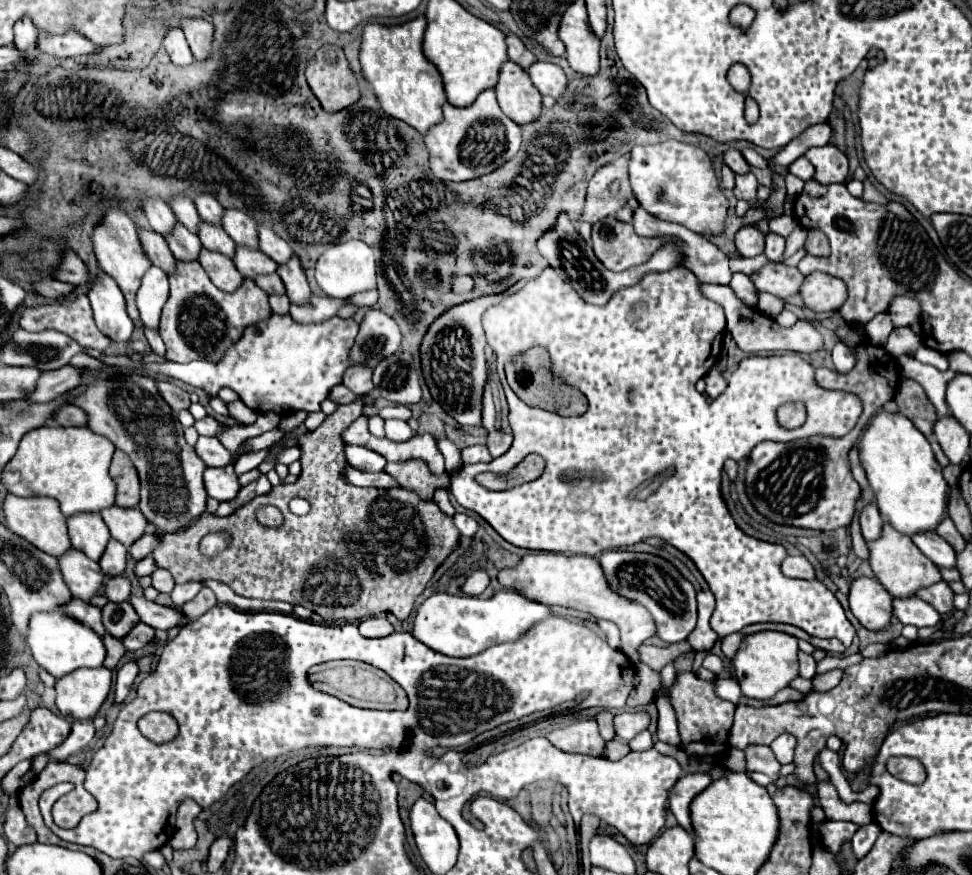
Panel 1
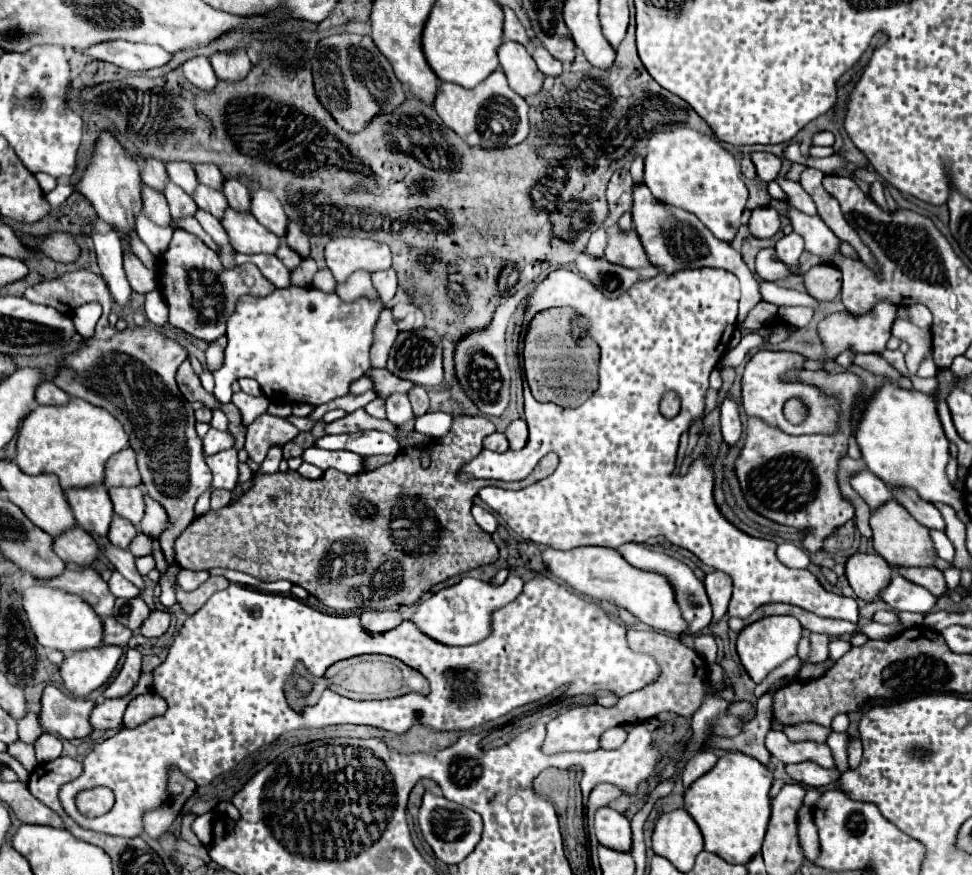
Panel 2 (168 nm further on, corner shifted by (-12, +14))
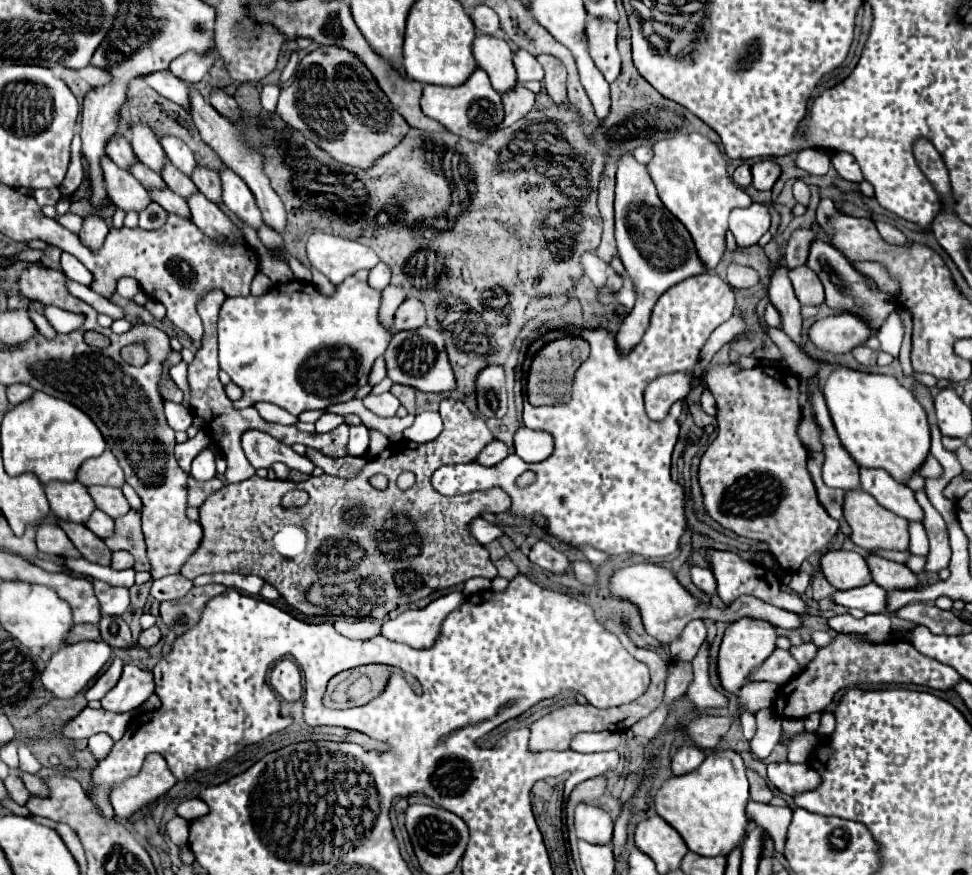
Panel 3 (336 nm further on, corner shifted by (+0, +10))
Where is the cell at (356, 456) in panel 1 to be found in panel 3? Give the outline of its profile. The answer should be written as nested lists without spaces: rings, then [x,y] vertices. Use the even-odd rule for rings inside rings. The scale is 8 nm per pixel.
[[[364,424],[360,426],[350,426],[350,442],[348,442],[348,450],[352,456],[364,456],[368,450],[368,428]]]

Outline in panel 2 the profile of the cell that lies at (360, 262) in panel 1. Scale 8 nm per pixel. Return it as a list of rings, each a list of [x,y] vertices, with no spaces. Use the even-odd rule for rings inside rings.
[[[344,236],[334,238],[326,244],[326,264],[332,270],[336,282],[346,282],[348,276],[356,270],[378,272],[388,270],[392,256],[390,248],[372,238]]]

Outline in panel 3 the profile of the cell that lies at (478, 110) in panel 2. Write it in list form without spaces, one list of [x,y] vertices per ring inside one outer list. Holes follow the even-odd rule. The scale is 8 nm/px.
[[[480,68],[472,72],[472,76],[466,80],[466,84],[456,88],[446,86],[424,86],[422,94],[422,112],[434,120],[438,120],[442,126],[448,128],[448,132],[462,136],[470,142],[482,142],[492,132],[498,130],[498,124],[504,120],[502,100],[500,94],[492,88],[488,74]]]

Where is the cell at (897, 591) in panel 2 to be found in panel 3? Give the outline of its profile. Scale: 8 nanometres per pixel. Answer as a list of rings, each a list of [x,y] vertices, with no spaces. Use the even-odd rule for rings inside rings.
[[[870,582],[868,586],[852,588],[852,590],[836,590],[830,596],[830,600],[844,608],[864,610],[866,614],[886,612],[886,590],[874,582]]]

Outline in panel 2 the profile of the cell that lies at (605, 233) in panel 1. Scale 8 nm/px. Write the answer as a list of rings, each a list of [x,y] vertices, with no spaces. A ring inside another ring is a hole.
[[[608,228],[606,234],[608,234],[608,246],[604,250],[606,260],[626,268],[648,266],[648,254],[644,252],[644,246],[640,244],[640,238],[636,236],[634,228],[628,232],[620,228]]]

